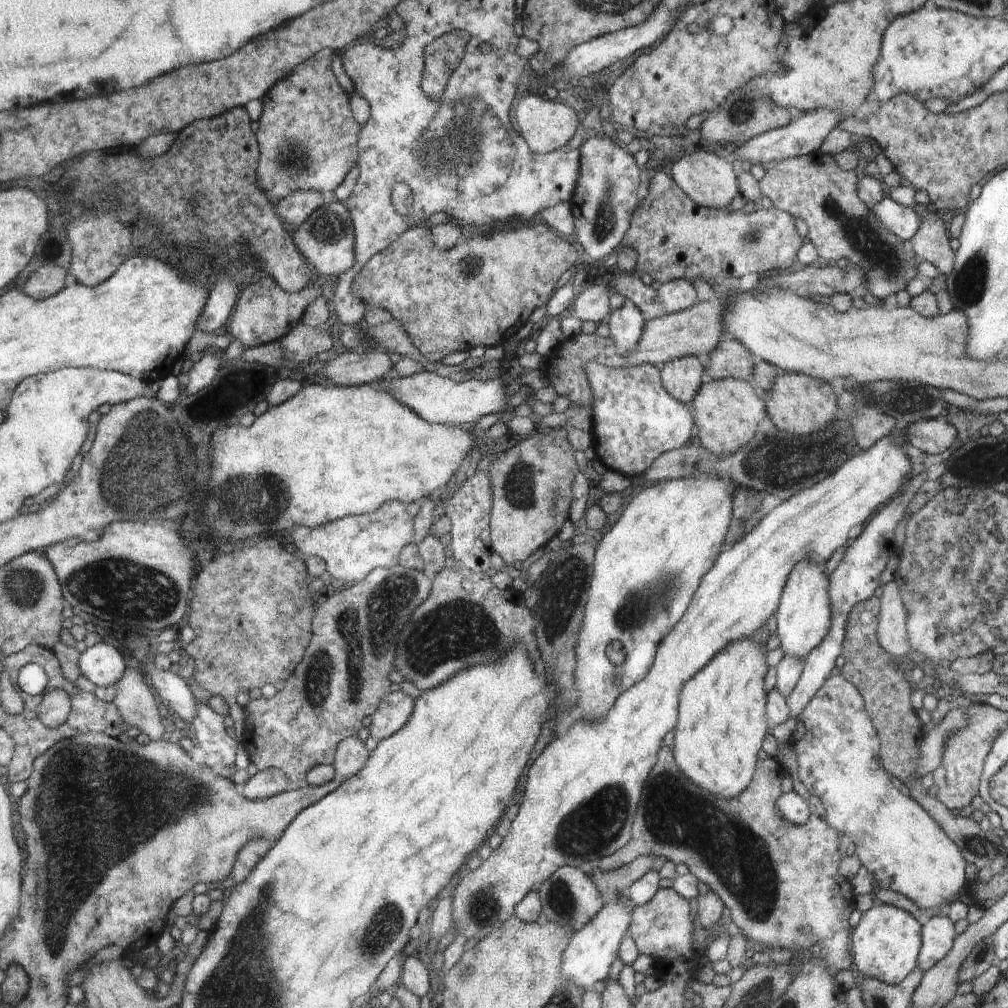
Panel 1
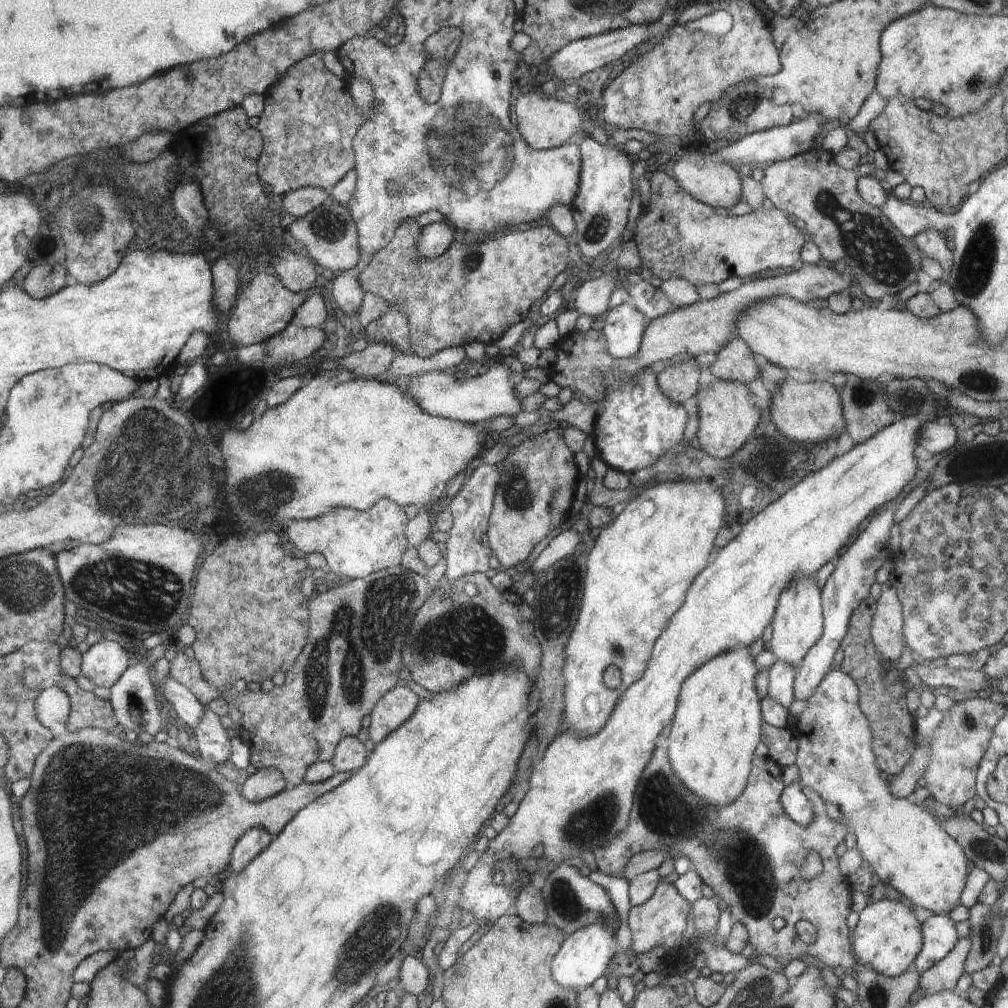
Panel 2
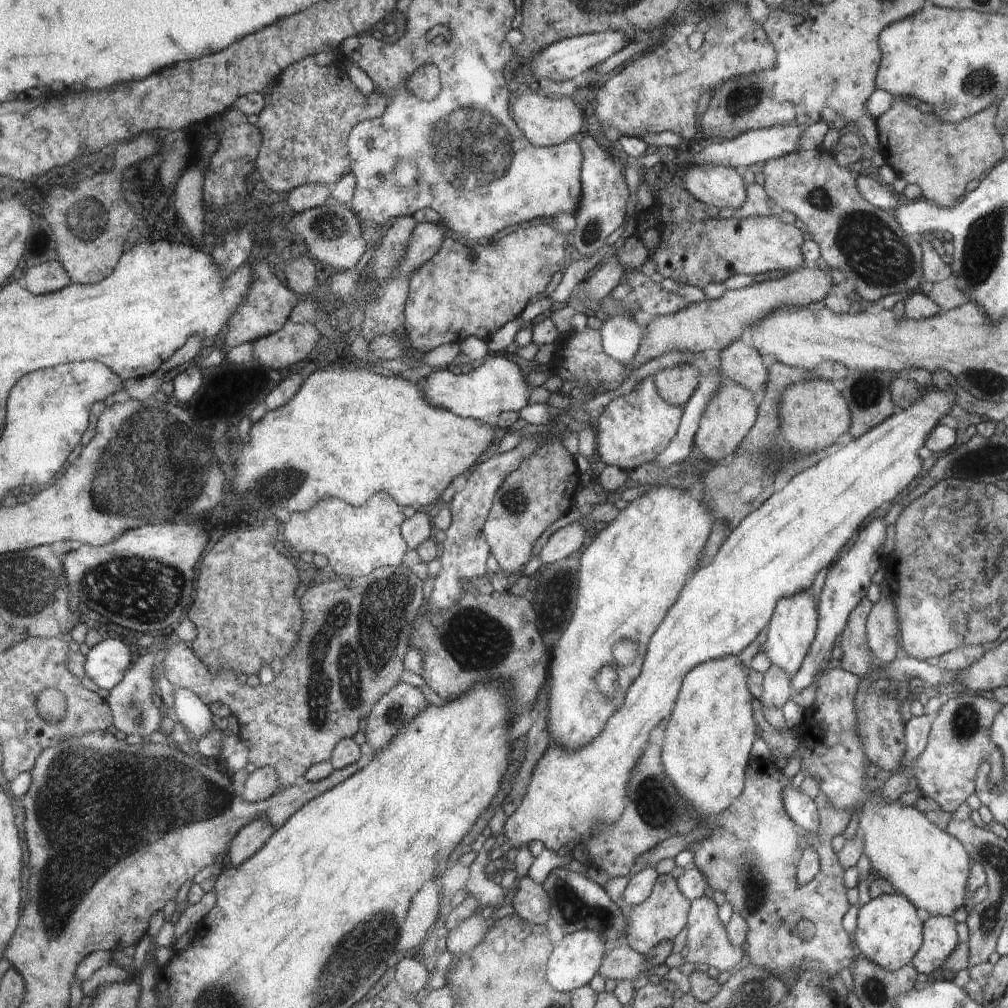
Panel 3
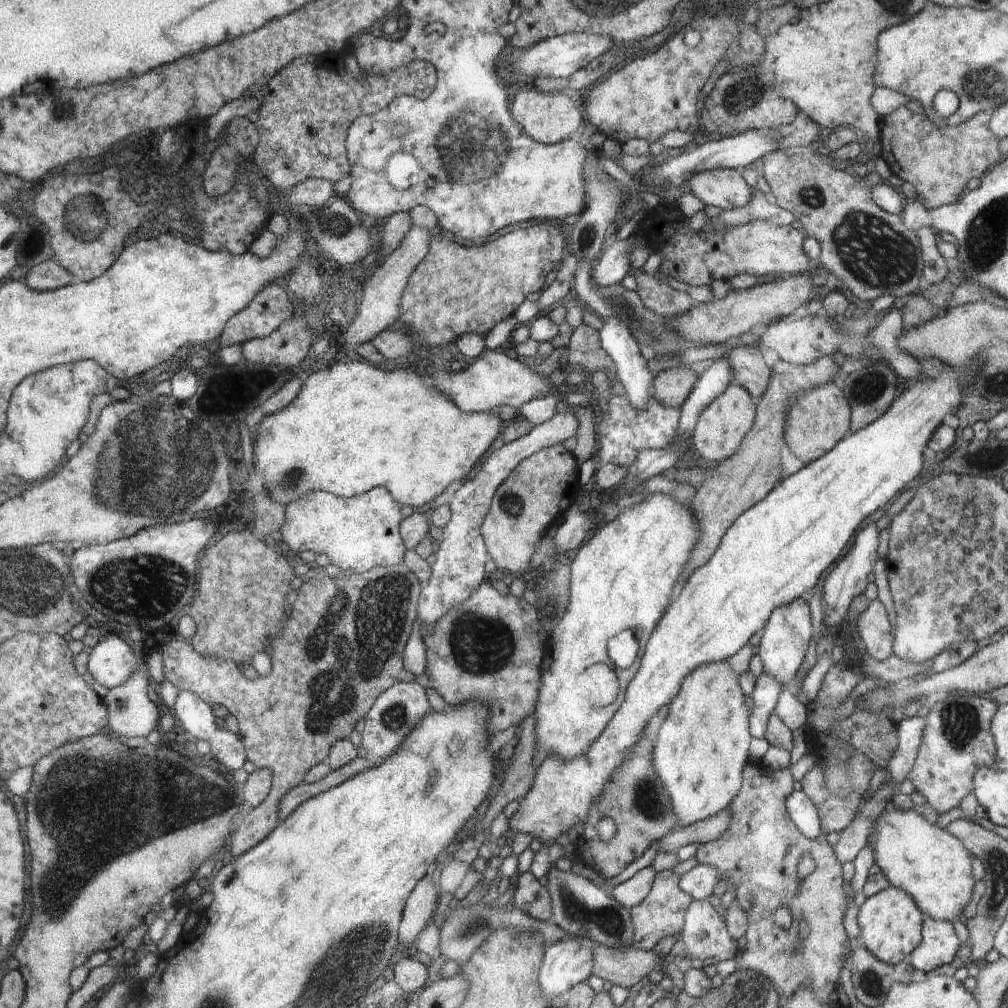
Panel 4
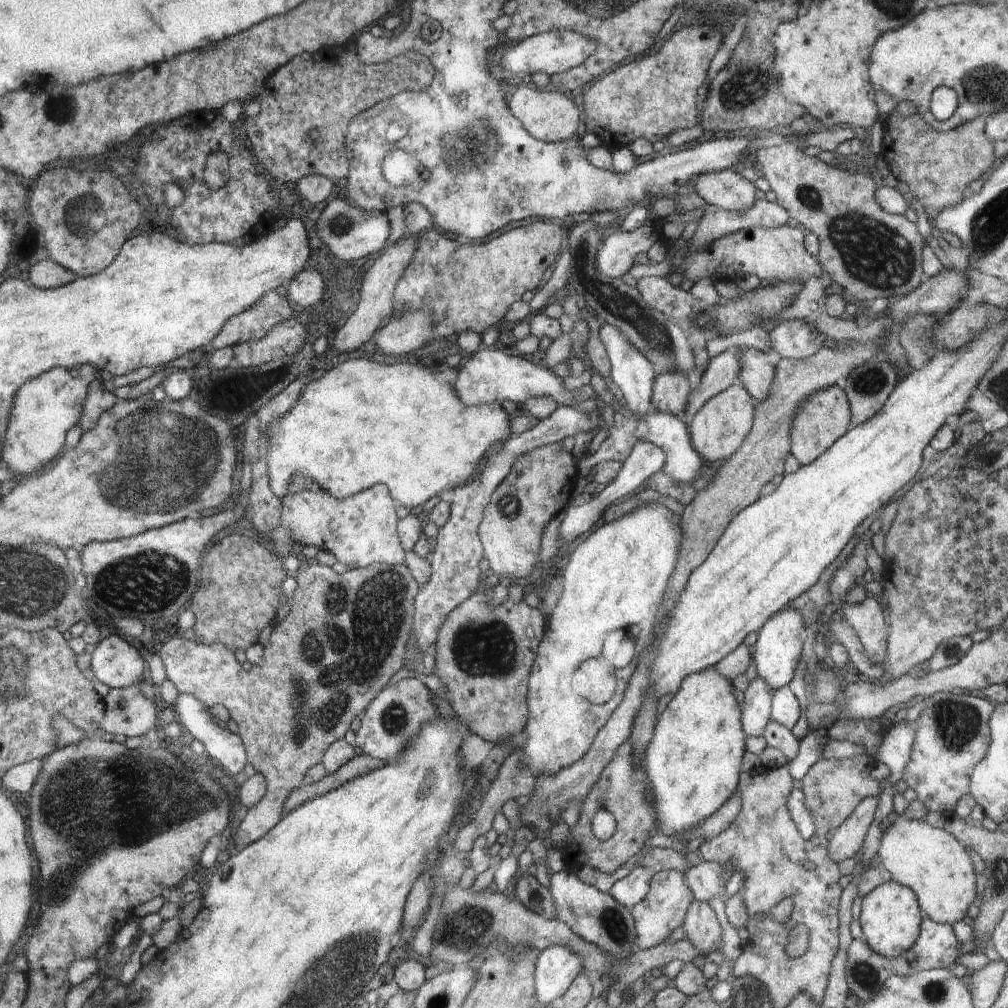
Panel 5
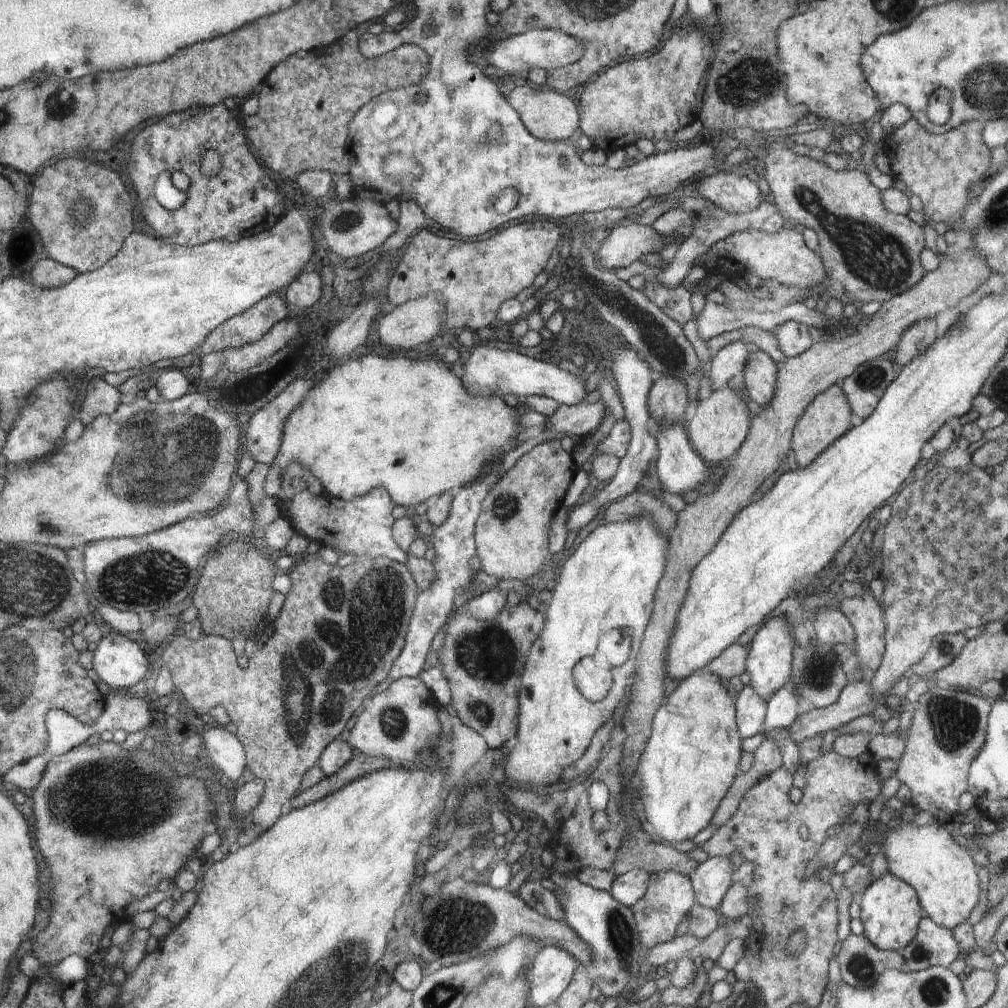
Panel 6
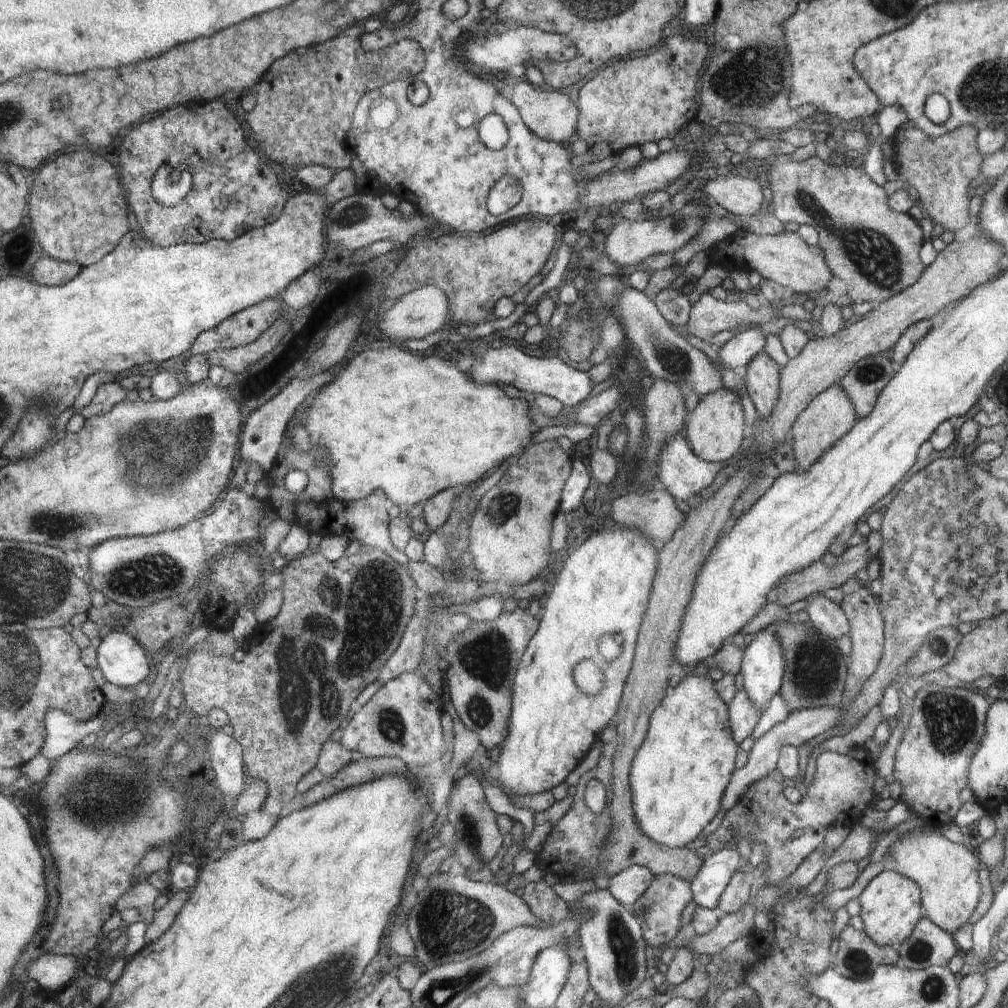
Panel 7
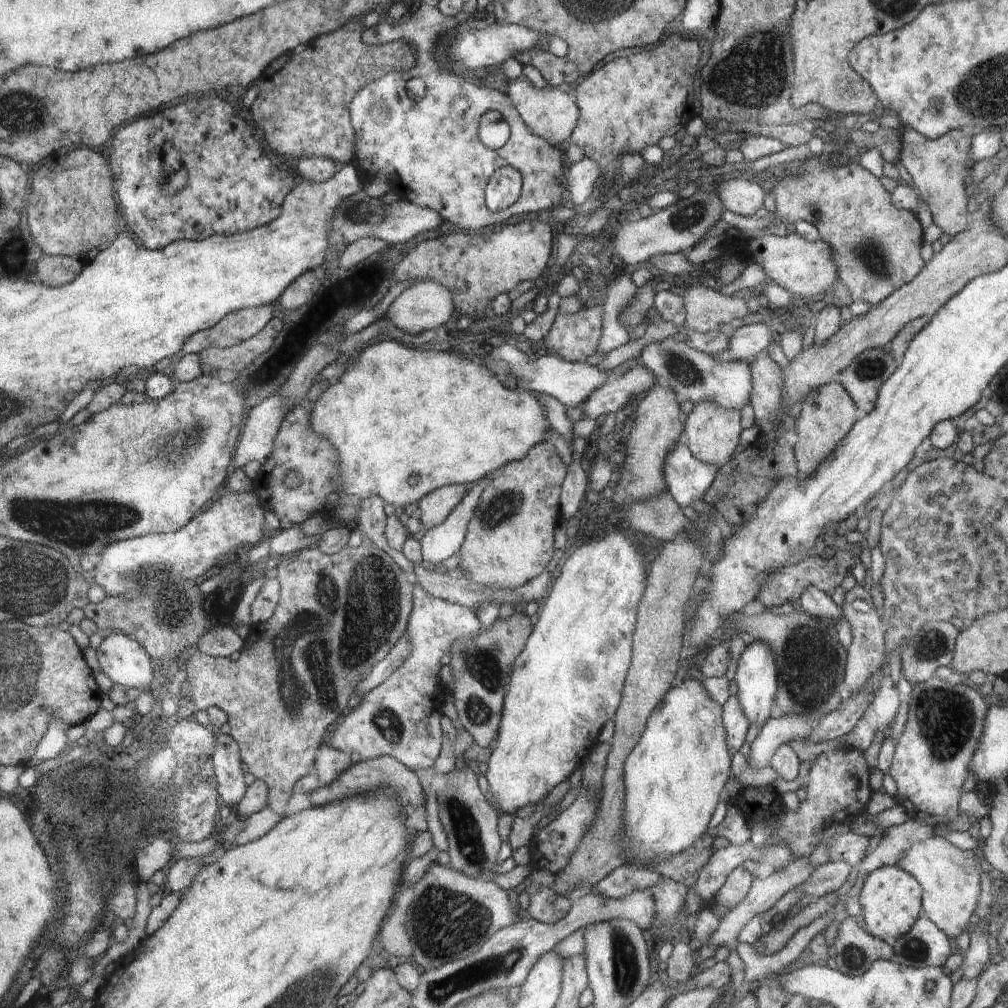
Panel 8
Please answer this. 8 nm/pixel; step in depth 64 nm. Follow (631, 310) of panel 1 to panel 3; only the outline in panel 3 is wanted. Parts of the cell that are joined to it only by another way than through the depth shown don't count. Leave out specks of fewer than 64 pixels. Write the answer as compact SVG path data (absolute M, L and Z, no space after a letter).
M632 314L609 316L604 318L604 327L599 331L603 352L614 360L615 365L628 364L638 353L643 332L632 318Z

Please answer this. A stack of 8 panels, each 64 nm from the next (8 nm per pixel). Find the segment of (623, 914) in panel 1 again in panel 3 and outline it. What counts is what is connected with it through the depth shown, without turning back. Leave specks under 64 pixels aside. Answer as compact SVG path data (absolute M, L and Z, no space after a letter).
M580 930L565 935L559 943L554 945L553 955L546 966L546 982L552 986L552 990L570 993L582 986L587 986L601 970L602 962L605 961L609 944L602 938L602 934L596 934L596 930Z

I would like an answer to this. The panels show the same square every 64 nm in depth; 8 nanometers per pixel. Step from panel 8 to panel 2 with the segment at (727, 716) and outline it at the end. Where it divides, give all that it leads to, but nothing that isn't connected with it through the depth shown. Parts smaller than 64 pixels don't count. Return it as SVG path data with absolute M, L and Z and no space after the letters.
M780 660L774 662L769 670L768 694L772 700L780 702L784 708L789 709L795 700L794 682L797 679L797 666L790 666Z

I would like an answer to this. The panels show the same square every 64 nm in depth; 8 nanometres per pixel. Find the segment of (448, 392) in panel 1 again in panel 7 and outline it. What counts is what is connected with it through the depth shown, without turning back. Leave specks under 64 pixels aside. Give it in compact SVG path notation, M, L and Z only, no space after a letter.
M515 343L502 348L479 346L471 350L477 361L469 369L469 374L474 374L474 379L482 385L506 384L514 386L520 392L532 392L536 395L548 395L559 400L564 407L574 407L589 397L594 384L588 372L578 372L568 367L558 358L538 358L525 354L516 349Z

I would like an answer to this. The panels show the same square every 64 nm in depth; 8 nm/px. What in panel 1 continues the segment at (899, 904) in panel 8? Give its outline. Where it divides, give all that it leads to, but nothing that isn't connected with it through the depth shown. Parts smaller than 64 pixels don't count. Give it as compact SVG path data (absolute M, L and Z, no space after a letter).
M882 904L872 906L862 912L862 918L853 933L853 952L857 966L854 968L857 977L870 976L889 984L900 984L915 969L920 957L920 924L909 911L901 907Z

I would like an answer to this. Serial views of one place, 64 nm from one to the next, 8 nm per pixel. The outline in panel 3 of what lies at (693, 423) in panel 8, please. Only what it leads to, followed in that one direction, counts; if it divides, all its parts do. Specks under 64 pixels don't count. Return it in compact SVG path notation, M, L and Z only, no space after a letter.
M724 377L714 398L710 398L708 406L700 420L694 440L694 449L699 456L708 460L722 460L729 454L734 454L740 444L749 435L750 426L754 426L756 419L756 404L752 392L734 384L731 379Z

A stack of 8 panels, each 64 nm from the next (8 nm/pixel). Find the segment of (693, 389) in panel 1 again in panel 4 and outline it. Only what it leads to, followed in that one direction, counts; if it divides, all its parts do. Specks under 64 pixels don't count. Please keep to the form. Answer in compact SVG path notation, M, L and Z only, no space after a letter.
M673 365L653 376L652 396L665 407L681 408L694 388L696 374L690 366Z

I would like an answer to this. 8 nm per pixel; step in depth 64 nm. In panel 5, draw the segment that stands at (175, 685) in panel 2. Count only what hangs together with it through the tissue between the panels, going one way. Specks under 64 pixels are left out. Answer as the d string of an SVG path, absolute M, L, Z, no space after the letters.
M182 693L174 706L179 722L184 726L186 736L194 741L201 742L205 754L219 760L224 769L233 776L244 771L248 758L246 756L246 743L239 733L231 732L228 727L220 726L214 722L214 715L210 713L209 706L201 701L195 694Z

